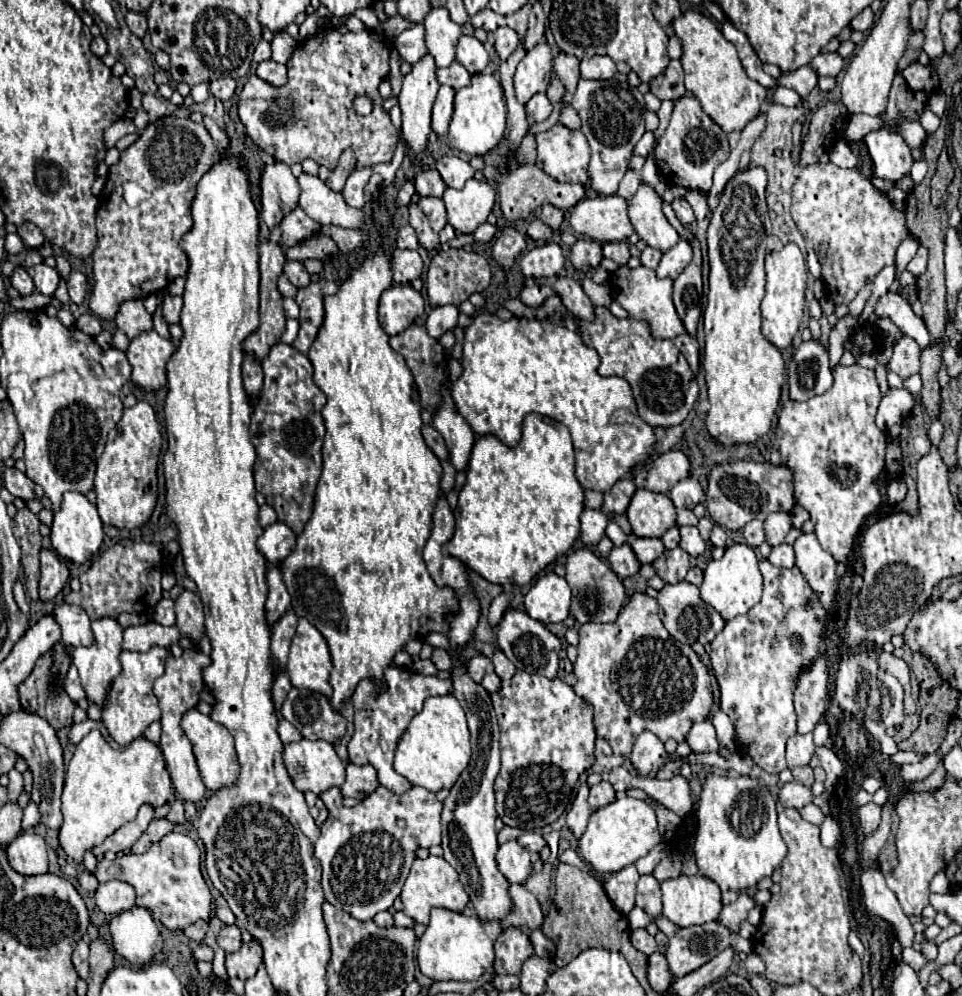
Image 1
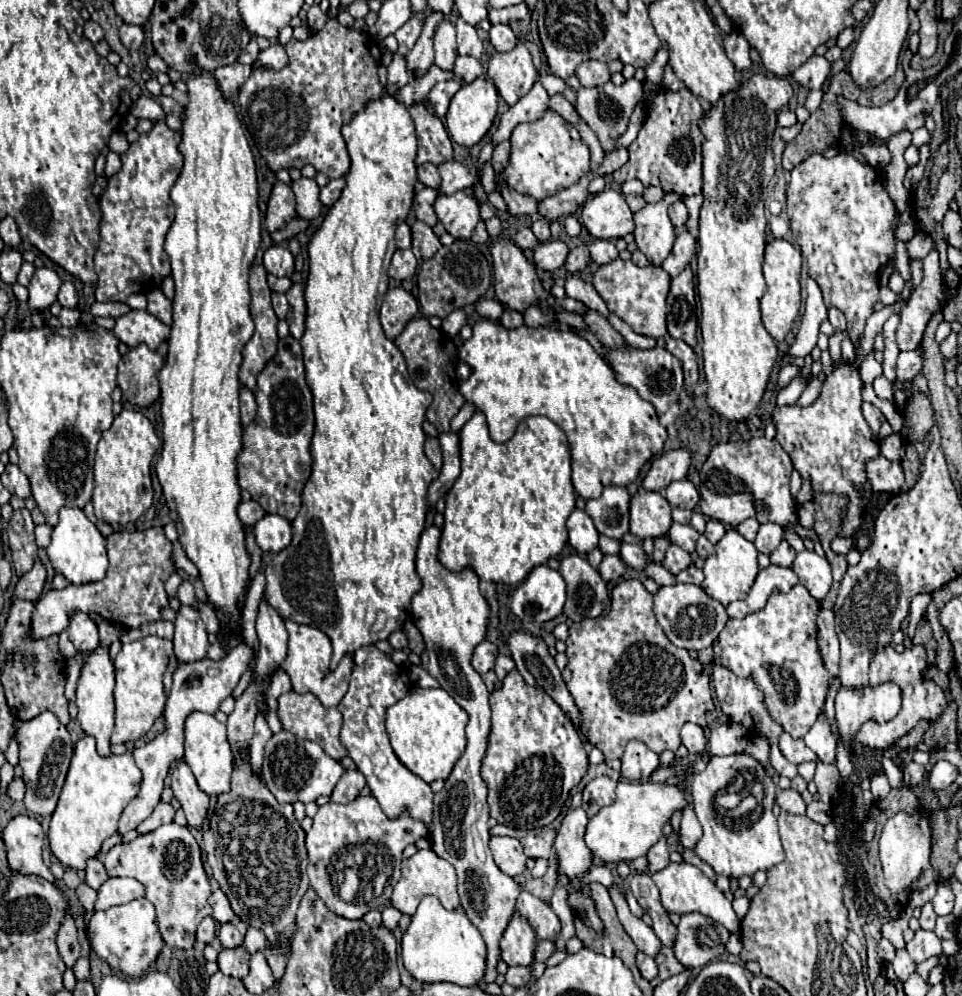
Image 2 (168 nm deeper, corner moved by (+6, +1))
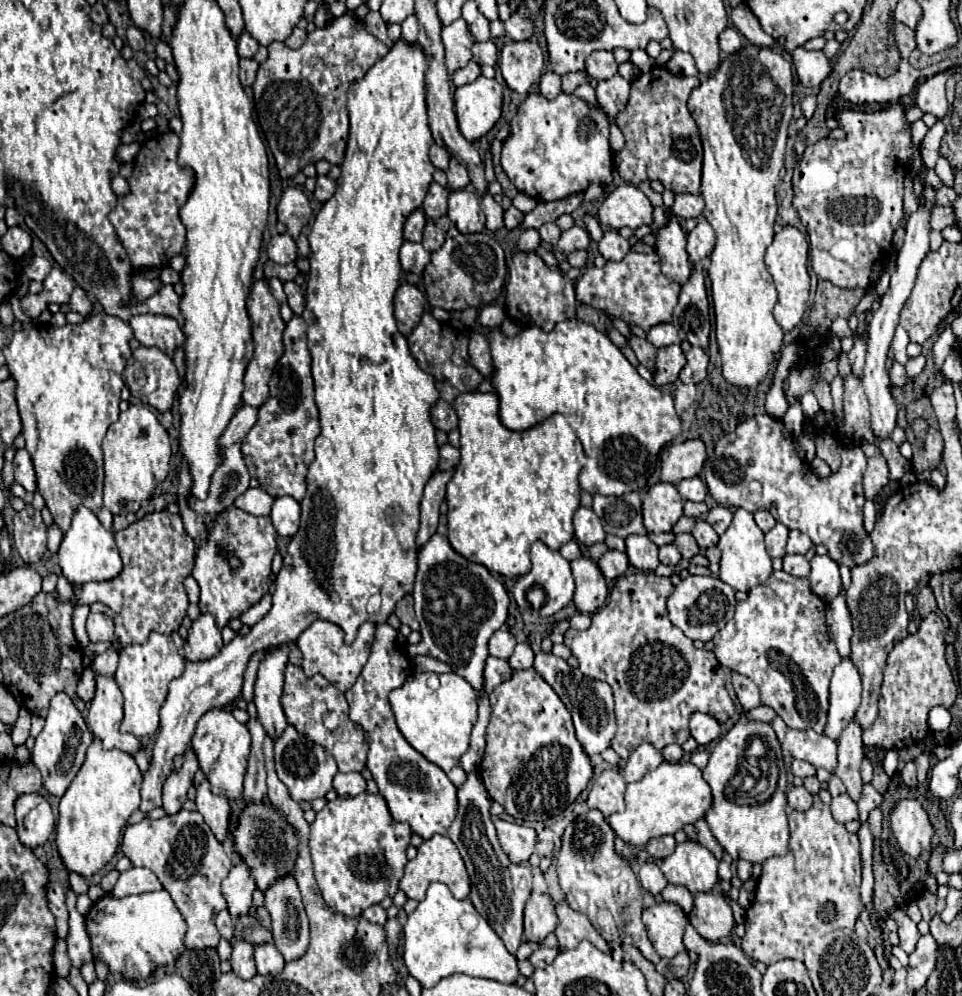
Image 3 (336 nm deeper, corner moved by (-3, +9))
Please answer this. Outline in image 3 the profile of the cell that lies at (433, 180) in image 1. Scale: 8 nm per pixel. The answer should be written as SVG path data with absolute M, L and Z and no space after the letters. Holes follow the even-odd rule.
M432 145L430 147L430 161L438 167L438 169L442 169L442 171L446 171L448 169L448 161L450 161L450 153L444 149L444 147L440 147L440 145Z

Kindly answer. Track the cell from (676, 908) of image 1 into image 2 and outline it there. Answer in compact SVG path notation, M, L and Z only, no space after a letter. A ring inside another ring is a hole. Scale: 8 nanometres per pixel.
M669 863L665 869L653 875L653 881L661 891L661 903L667 913L677 913L677 915L701 913L721 923L729 933L740 936L741 920L735 915L731 901L717 889L717 885L699 867L689 865L689 863Z

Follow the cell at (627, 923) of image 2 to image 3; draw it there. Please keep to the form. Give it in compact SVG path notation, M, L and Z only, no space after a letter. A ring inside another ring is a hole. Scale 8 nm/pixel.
M656 903L642 913L642 921L646 925L648 937L658 951L660 957L676 957L686 951L682 943L682 935L686 925L690 923L688 915L676 903Z

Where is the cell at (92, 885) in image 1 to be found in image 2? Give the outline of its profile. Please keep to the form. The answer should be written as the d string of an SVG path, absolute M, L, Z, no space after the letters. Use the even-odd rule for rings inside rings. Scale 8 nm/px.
M81 883L81 885L77 887L77 897L79 897L79 901L83 903L83 907L87 909L87 913L93 913L93 903L95 903L97 891L91 889L87 883Z

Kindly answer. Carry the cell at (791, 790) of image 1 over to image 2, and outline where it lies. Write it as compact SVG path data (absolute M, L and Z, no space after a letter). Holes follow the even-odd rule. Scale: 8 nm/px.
M783 789L783 791L779 791L779 795L775 797L775 803L783 811L787 811L787 813L793 813L793 815L805 813L805 801L801 799L799 791L795 791L795 789Z

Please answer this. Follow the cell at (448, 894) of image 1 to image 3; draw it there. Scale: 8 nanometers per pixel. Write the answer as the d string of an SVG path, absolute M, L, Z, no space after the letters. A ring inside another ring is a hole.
M434 835L432 839L424 841L418 847L418 855L412 861L408 861L404 867L404 877L400 879L400 889L408 895L408 899L422 901L426 897L428 885L434 881L448 885L456 899L466 899L470 893L470 879L468 879L468 871L464 867L464 861L458 853L456 845L452 843L452 839L444 837L444 835Z

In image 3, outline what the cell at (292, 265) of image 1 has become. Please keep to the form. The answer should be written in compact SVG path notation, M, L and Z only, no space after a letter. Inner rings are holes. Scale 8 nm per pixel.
M286 233L274 235L268 243L268 257L280 265L296 261L296 241Z

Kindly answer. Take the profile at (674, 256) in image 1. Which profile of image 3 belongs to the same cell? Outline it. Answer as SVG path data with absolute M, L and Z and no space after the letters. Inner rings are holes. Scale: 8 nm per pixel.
M700 217L698 225L690 231L688 235L688 253L690 253L690 261L692 263L700 263L706 257L710 257L712 249L714 249L716 237L714 237L714 229L710 227L710 223Z

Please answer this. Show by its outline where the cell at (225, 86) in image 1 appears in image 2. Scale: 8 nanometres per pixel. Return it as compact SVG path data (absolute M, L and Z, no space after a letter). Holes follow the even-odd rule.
M233 63L231 67L215 69L215 73L213 73L213 77L217 81L217 87L221 89L225 99L235 95L237 89L245 83L245 79L249 75L251 75L251 67L249 65L241 65L241 63Z

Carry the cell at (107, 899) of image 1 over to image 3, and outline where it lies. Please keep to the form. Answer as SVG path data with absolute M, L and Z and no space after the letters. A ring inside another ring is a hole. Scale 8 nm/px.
M132 867L124 873L120 873L120 879L118 879L112 893L116 897L126 897L126 895L134 895L134 893L160 891L160 889L162 889L162 883L158 881L158 877L150 869Z

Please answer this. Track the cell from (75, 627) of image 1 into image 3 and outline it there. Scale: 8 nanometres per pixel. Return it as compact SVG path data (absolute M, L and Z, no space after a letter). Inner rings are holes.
M90 613L86 629L88 629L90 641L106 641L106 643L110 643L112 637L114 637L114 623L104 613Z

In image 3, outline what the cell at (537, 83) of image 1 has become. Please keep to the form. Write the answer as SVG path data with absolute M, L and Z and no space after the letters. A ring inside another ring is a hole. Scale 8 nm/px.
M536 39L520 43L510 41L500 51L502 77L506 85L520 95L526 95L530 87L540 79L542 65L544 65L544 55Z

